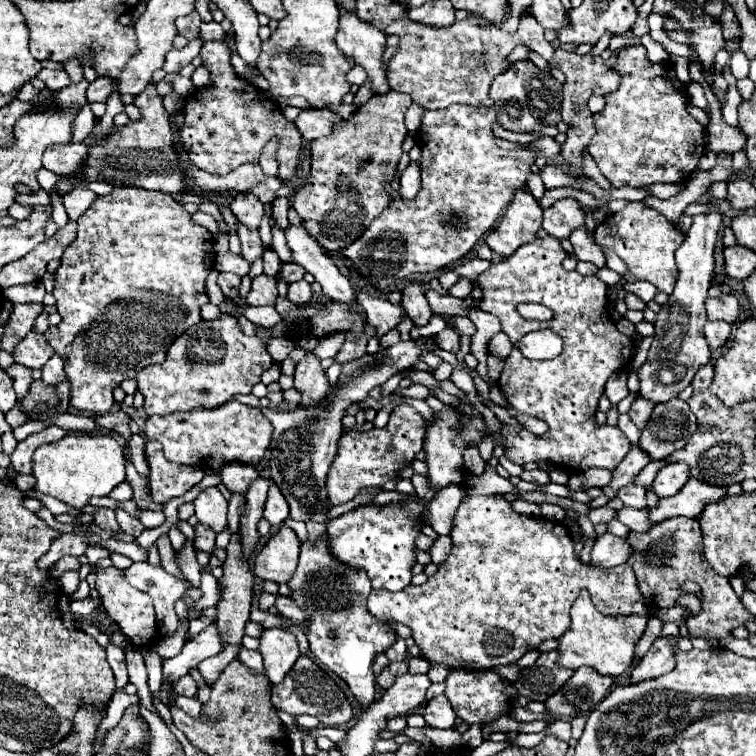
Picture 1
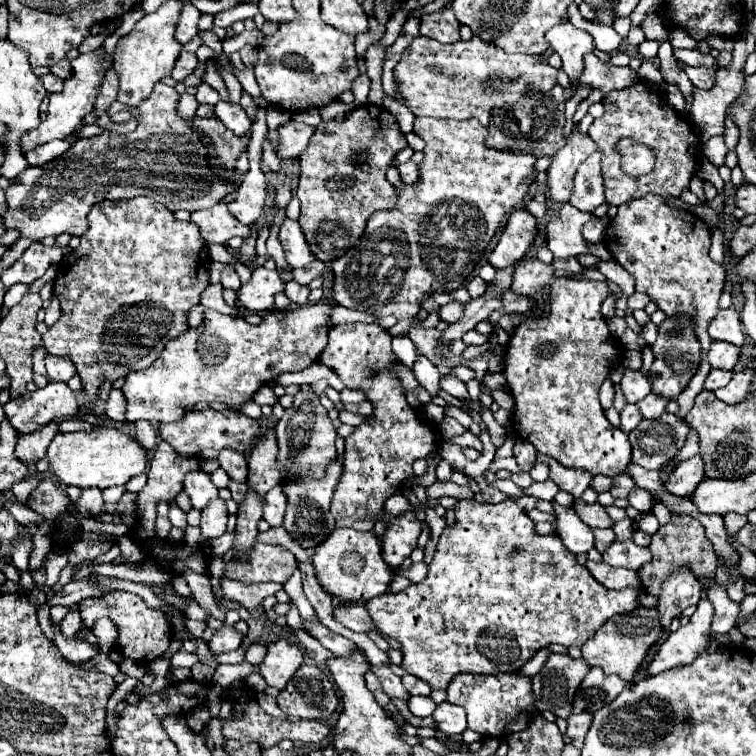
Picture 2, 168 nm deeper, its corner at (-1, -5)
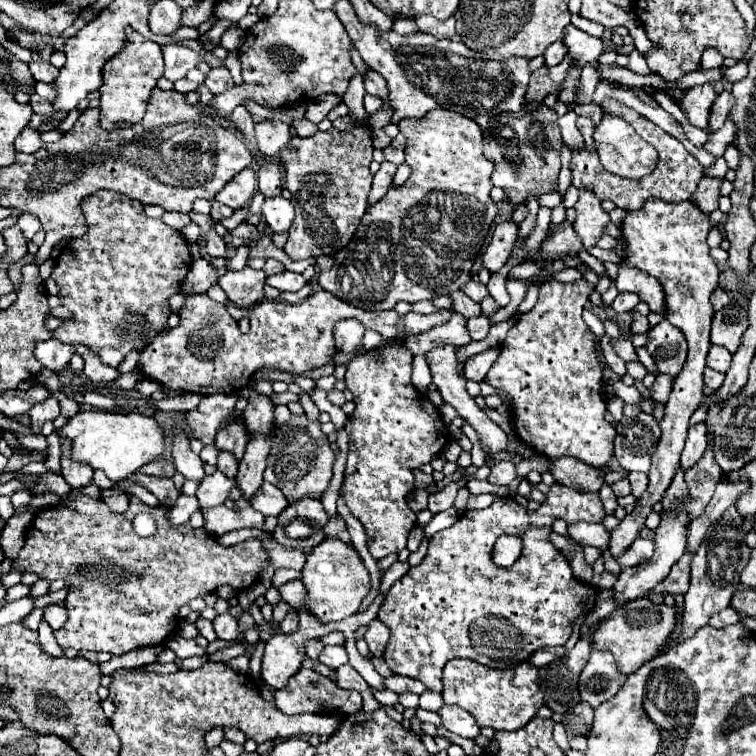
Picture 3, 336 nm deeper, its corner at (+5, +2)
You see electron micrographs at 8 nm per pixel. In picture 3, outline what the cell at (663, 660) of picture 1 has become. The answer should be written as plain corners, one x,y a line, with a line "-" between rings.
730,506
730,510
726,510
718,524
710,526
710,530
706,532
706,542
702,542
702,546
694,552
690,562
690,588
684,596
684,622
678,642
694,636
698,628
708,624
710,616
730,606
736,584
740,582
740,574
750,560
750,548
746,544
746,532
742,530
742,522
744,518
738,514
736,506

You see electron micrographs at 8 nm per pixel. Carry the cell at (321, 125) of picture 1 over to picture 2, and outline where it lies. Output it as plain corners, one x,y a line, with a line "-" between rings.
290,121
290,123
282,125
278,131
280,131
278,157
290,159
290,157
298,157
308,147
308,141
314,133
314,127
298,123
298,121

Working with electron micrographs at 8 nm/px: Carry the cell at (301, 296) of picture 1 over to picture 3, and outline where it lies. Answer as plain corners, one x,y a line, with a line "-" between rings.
282,272
282,274
276,274
276,276
270,276
266,280
270,286
278,288
278,290
288,290
288,292
296,292
300,290
308,280
302,276
302,274
296,274
296,272

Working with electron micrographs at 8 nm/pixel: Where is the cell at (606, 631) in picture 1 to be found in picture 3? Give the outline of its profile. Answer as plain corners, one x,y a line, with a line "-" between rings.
638,598
632,602
626,602
620,610
614,612
614,616
606,618
598,630
594,632
594,648
596,650
610,650
616,658
618,670
622,674
632,674
638,670
644,662
656,658
660,650
666,646
670,634
676,628
676,606
666,606
666,604
654,604
648,598

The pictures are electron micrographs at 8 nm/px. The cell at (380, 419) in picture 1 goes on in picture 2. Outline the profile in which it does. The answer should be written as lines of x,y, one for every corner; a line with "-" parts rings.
342,409
342,411
340,411
340,421
346,423
346,425
354,425
354,427
358,427
358,425
366,423
368,417
358,415
358,413
352,413
352,411
348,411
348,409

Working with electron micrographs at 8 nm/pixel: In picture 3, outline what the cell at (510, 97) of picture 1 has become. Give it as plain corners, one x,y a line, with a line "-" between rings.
540,106
522,110
522,114
500,114
490,120
490,128
484,132
484,156
494,162
492,184
504,188
506,198
512,204
522,206
526,198
548,194
550,182
558,182
560,172
560,148
562,136
558,134
556,112

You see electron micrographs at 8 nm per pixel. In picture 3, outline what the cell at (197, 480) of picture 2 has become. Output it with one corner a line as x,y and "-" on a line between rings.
178,430
174,434
172,442
172,458
174,466
180,474
184,474
188,480
202,480
204,478
204,462
198,454
190,450
190,438
184,430

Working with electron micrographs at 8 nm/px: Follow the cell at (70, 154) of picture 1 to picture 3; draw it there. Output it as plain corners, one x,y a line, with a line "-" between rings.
26,126
26,128
18,134
14,146
16,146
16,152
28,152
28,154
30,154
30,152
38,150
38,148
42,146
40,132
38,132
38,130
32,130
30,126

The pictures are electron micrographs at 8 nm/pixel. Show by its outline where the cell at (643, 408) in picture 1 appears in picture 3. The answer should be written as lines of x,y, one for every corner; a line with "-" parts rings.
658,374
656,380
654,380
654,386
648,390
652,398
656,398
658,402
666,404
668,402
668,396
670,396
670,390
672,390
672,382
674,378
666,376
666,374

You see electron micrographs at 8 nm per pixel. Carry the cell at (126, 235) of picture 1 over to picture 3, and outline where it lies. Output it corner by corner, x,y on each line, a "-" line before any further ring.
96,192
82,202
84,216
88,220
88,232
80,238
70,240
56,260
52,278
60,286
62,306
72,310
74,320
64,320
60,328
54,330
54,338
68,344
86,344
96,352
104,364
118,366
128,352
142,350
148,346
156,334
166,326
170,316
168,298
180,292
186,278
192,256
188,242
176,228
170,228
162,220
152,220
142,214
142,204
126,198
118,192

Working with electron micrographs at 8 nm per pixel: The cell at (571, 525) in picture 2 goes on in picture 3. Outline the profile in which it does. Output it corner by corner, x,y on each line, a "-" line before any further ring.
578,522
572,524
568,528
570,536
584,546
594,546
600,550
600,554
608,548
608,540
610,540
610,532
604,530
602,524
588,524
588,522

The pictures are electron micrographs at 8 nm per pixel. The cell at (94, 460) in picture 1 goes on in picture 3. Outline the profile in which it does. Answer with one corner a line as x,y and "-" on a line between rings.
82,410
70,418
60,434
74,438
72,456
80,462
100,468
116,484
134,474
144,464
156,460
164,452
164,434
154,416
140,412
104,412
104,410

